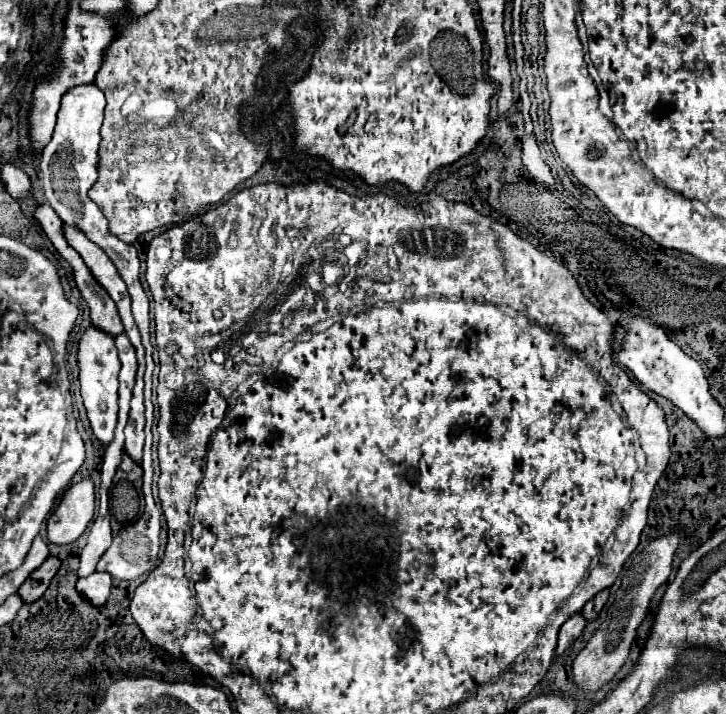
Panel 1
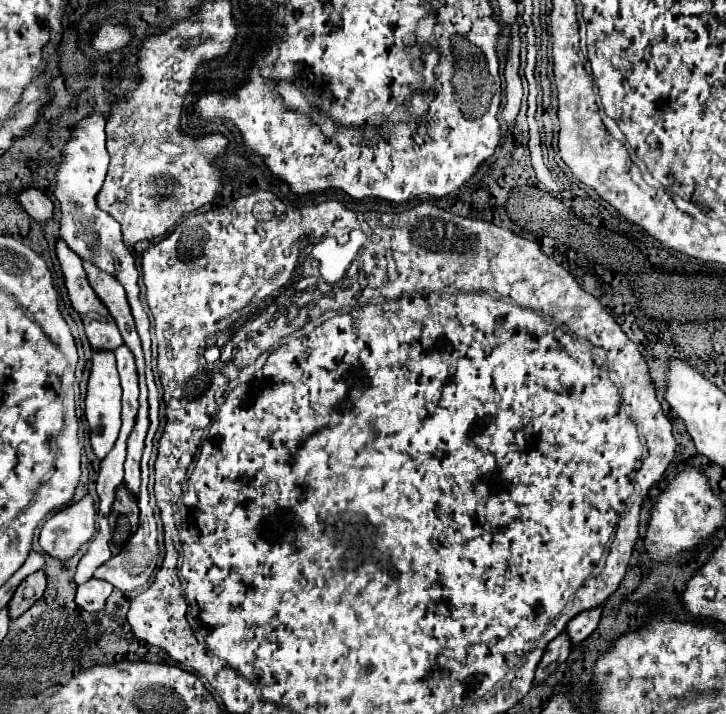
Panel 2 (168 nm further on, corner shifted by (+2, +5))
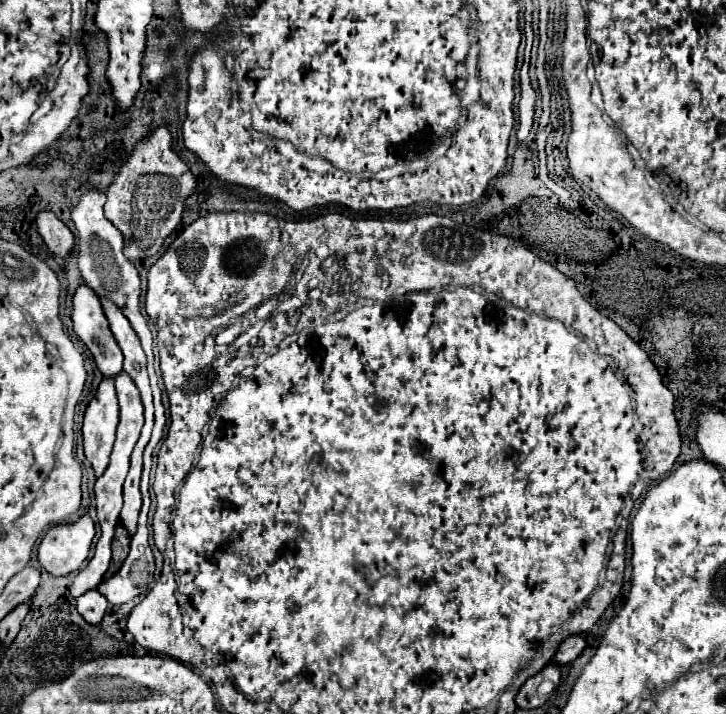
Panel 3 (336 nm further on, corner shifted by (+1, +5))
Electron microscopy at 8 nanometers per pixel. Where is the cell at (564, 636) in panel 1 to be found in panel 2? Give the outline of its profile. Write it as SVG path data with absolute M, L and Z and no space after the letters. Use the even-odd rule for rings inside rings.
M563 631L559 637L555 637L555 639L547 645L545 655L543 655L543 659L541 659L541 663L539 663L537 671L535 671L535 681L547 679L547 675L553 673L553 671L557 669L557 665L567 659L569 649L571 649L571 639L569 639L567 633Z

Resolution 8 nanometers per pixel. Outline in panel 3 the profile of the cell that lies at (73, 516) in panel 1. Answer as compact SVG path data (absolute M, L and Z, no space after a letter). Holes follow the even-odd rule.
M82 515L74 523L52 525L38 547L40 567L54 577L78 571L90 553L92 539L94 521L90 515Z

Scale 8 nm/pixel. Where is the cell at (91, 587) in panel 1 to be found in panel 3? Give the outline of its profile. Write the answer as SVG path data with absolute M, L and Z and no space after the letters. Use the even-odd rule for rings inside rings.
M96 589L84 593L84 597L80 597L76 601L76 609L78 613L90 623L90 625L98 625L104 617L104 611L108 607L108 601L104 595L100 595Z

